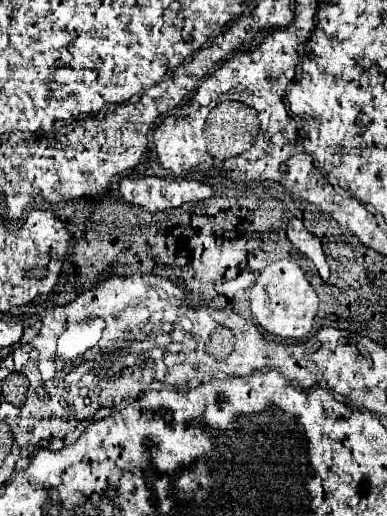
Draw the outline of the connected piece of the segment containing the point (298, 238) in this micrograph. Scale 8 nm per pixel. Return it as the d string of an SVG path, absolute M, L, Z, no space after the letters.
M293 218L289 220L289 226L287 226L287 238L291 240L291 244L303 252L309 260L313 260L315 268L319 270L319 276L323 282L327 282L329 278L329 266L327 266L327 260L325 260L325 254L321 250L321 242L315 234L311 234L301 220Z

